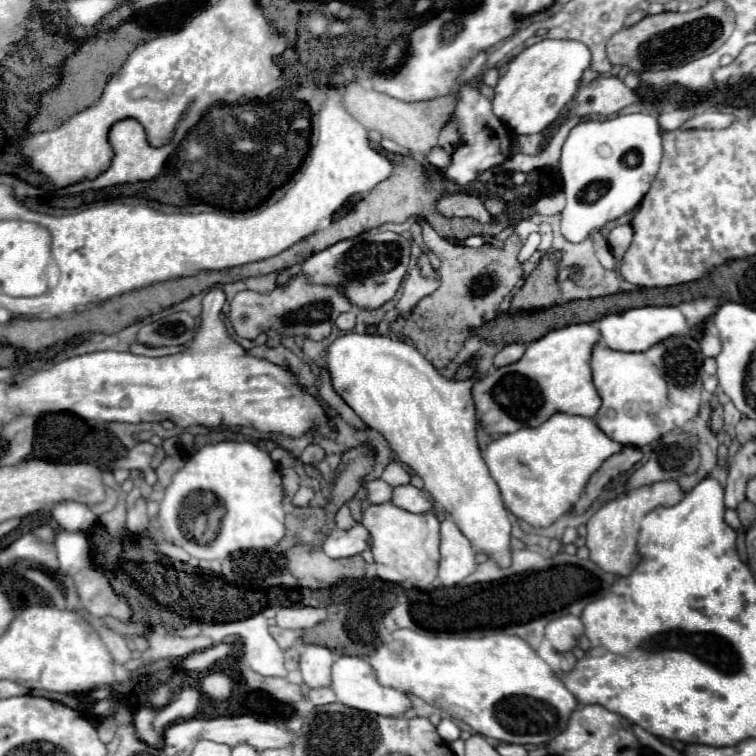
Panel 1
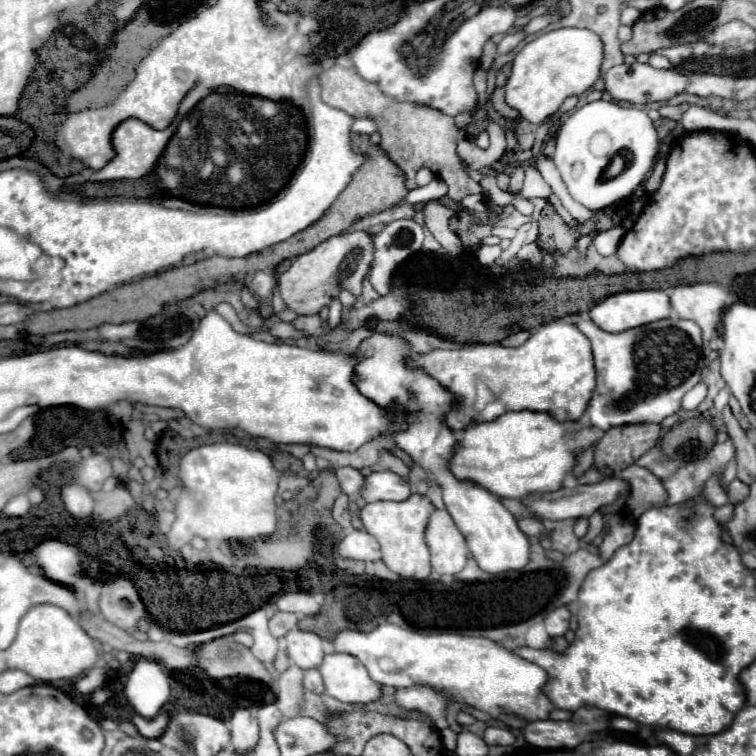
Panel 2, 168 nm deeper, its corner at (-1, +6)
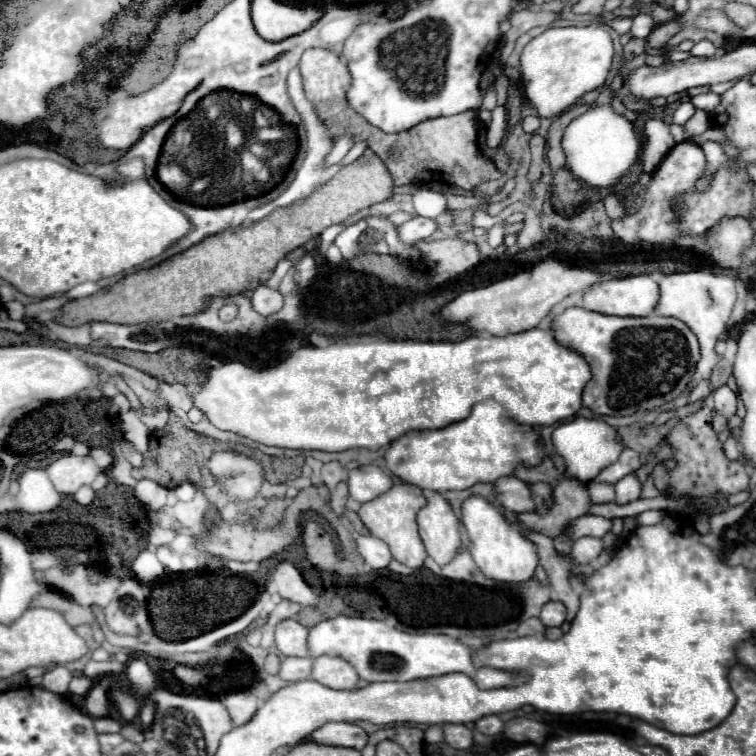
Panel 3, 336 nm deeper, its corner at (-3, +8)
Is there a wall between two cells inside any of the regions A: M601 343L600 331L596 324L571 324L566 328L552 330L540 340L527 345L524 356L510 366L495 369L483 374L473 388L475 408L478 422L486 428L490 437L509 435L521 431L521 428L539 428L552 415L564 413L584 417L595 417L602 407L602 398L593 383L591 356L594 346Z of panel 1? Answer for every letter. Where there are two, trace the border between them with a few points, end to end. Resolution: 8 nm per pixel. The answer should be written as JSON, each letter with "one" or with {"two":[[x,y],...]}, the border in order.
{"A":"one"}

